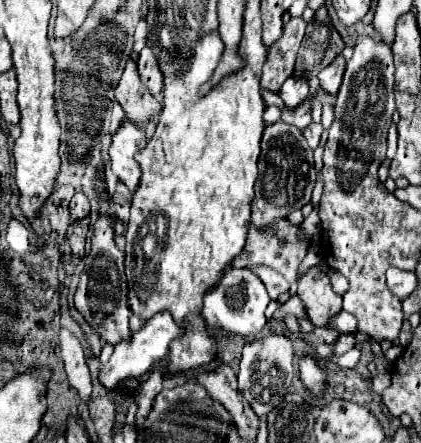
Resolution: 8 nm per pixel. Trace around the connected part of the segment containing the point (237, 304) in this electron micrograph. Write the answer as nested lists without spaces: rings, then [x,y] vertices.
[[[228,268],[222,278],[218,280],[216,286],[212,286],[204,294],[204,306],[202,306],[202,318],[208,328],[220,328],[230,334],[240,334],[240,336],[256,336],[262,332],[266,326],[266,316],[264,310],[270,302],[268,290],[264,282],[248,268],[234,270]]]

